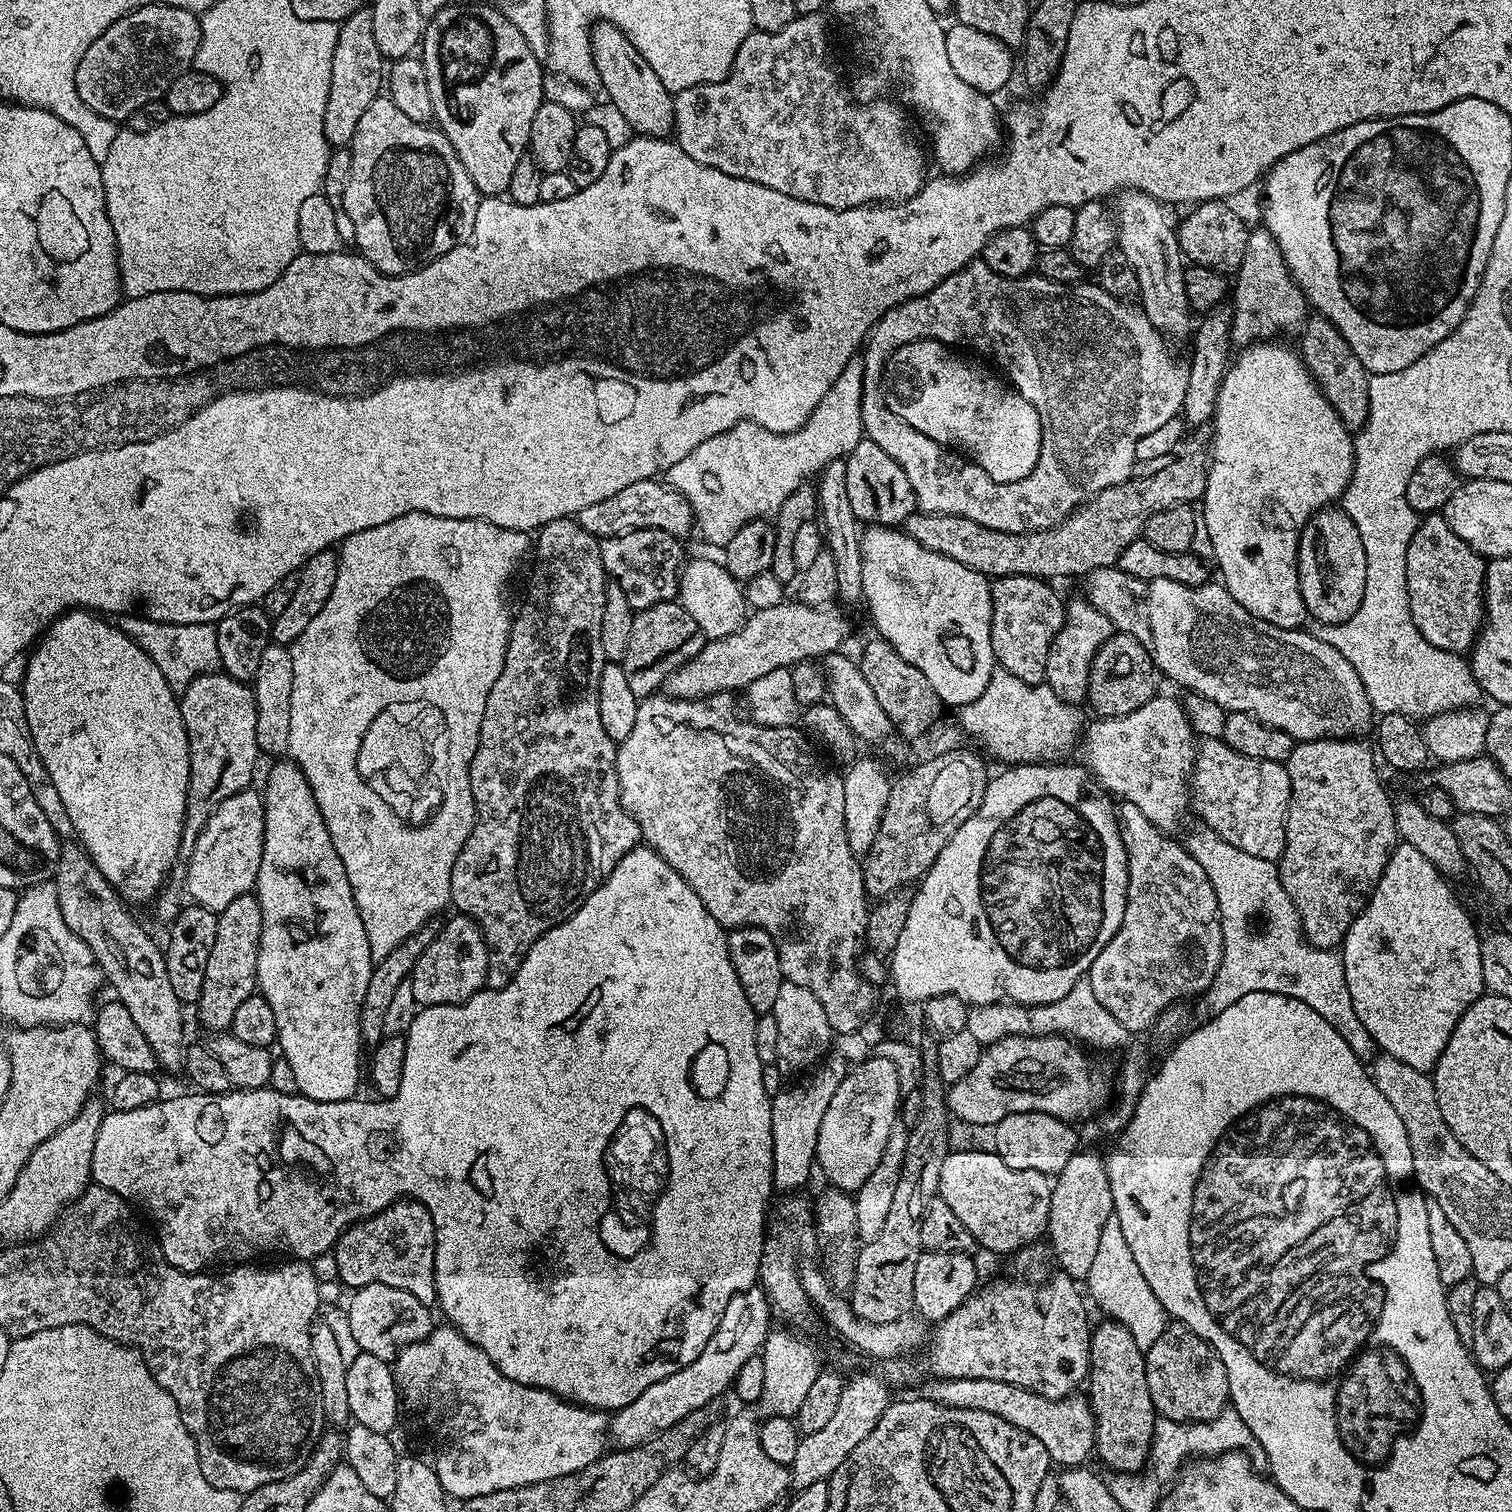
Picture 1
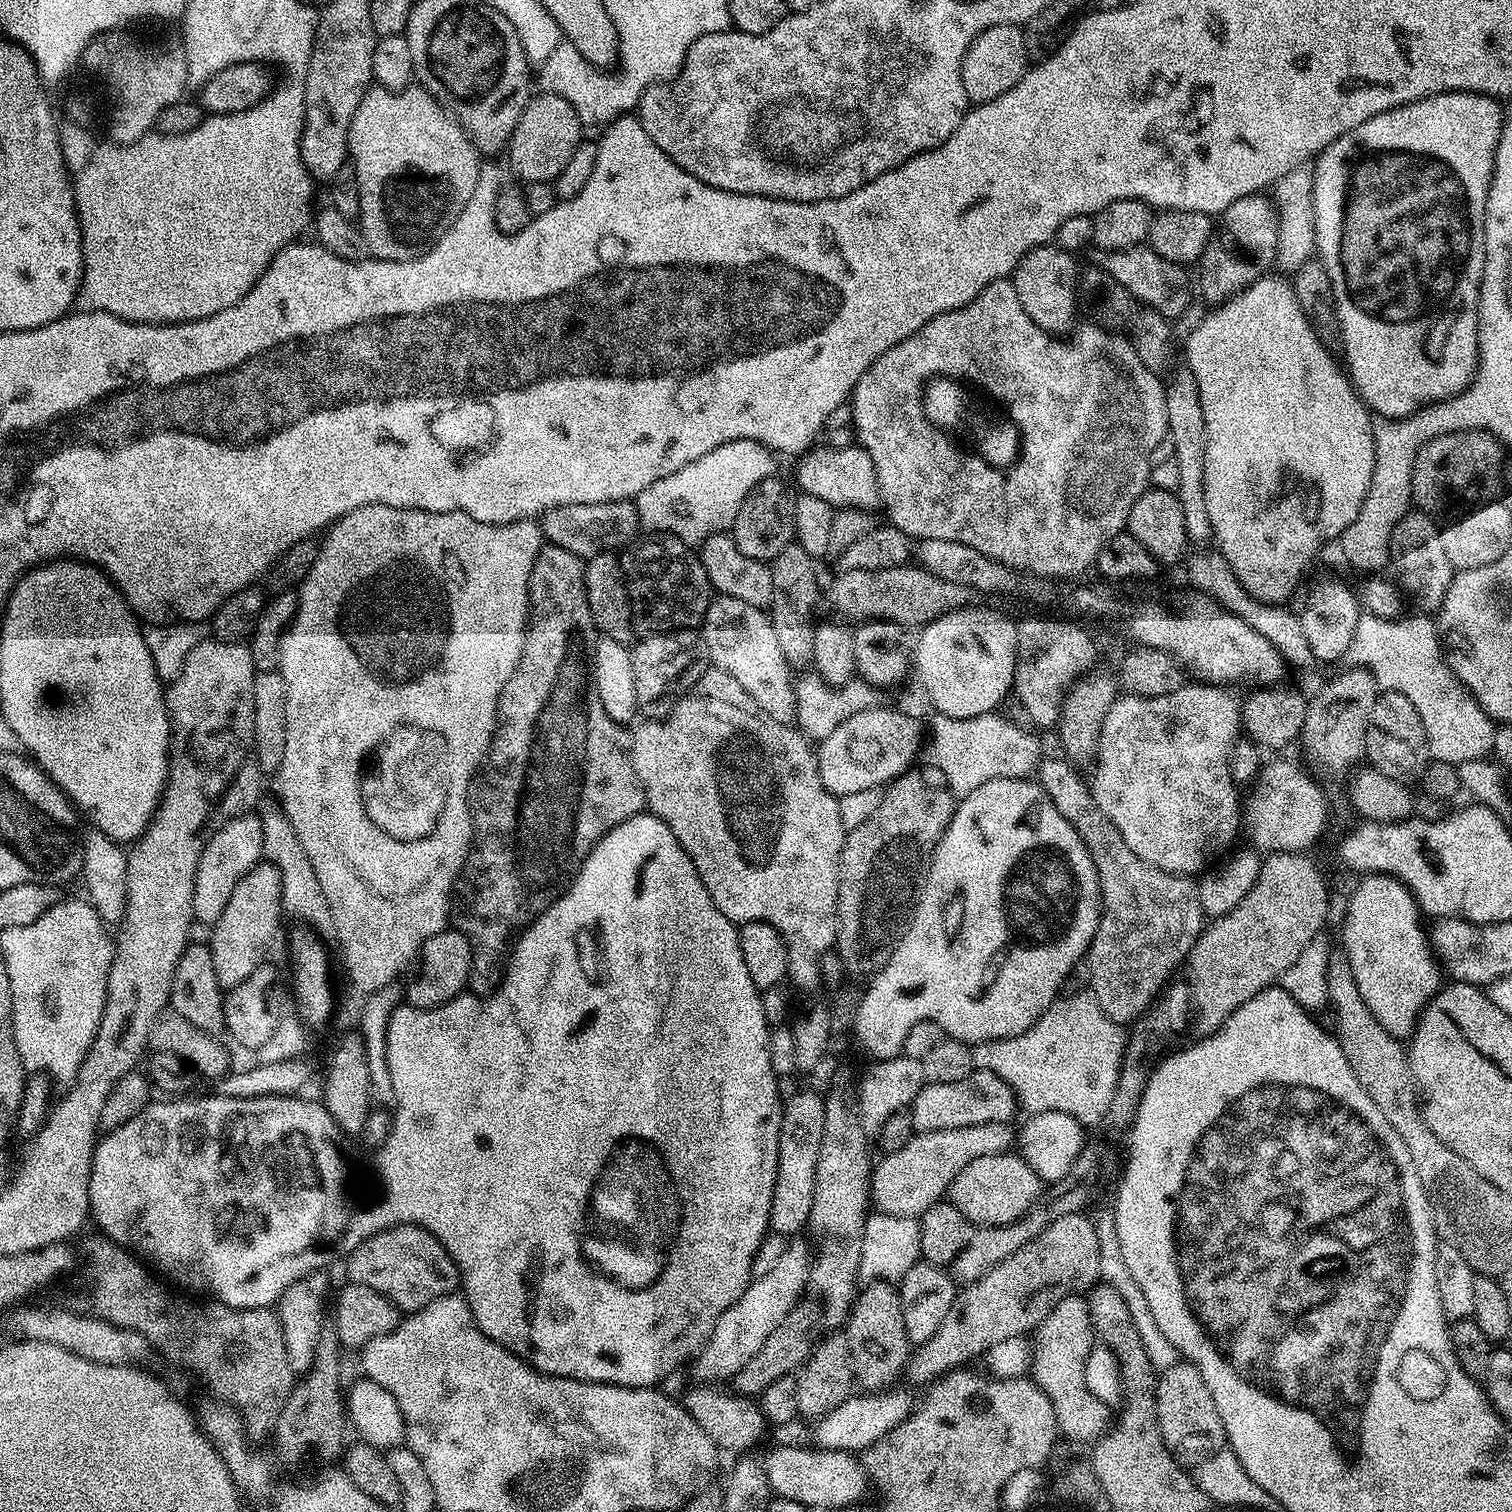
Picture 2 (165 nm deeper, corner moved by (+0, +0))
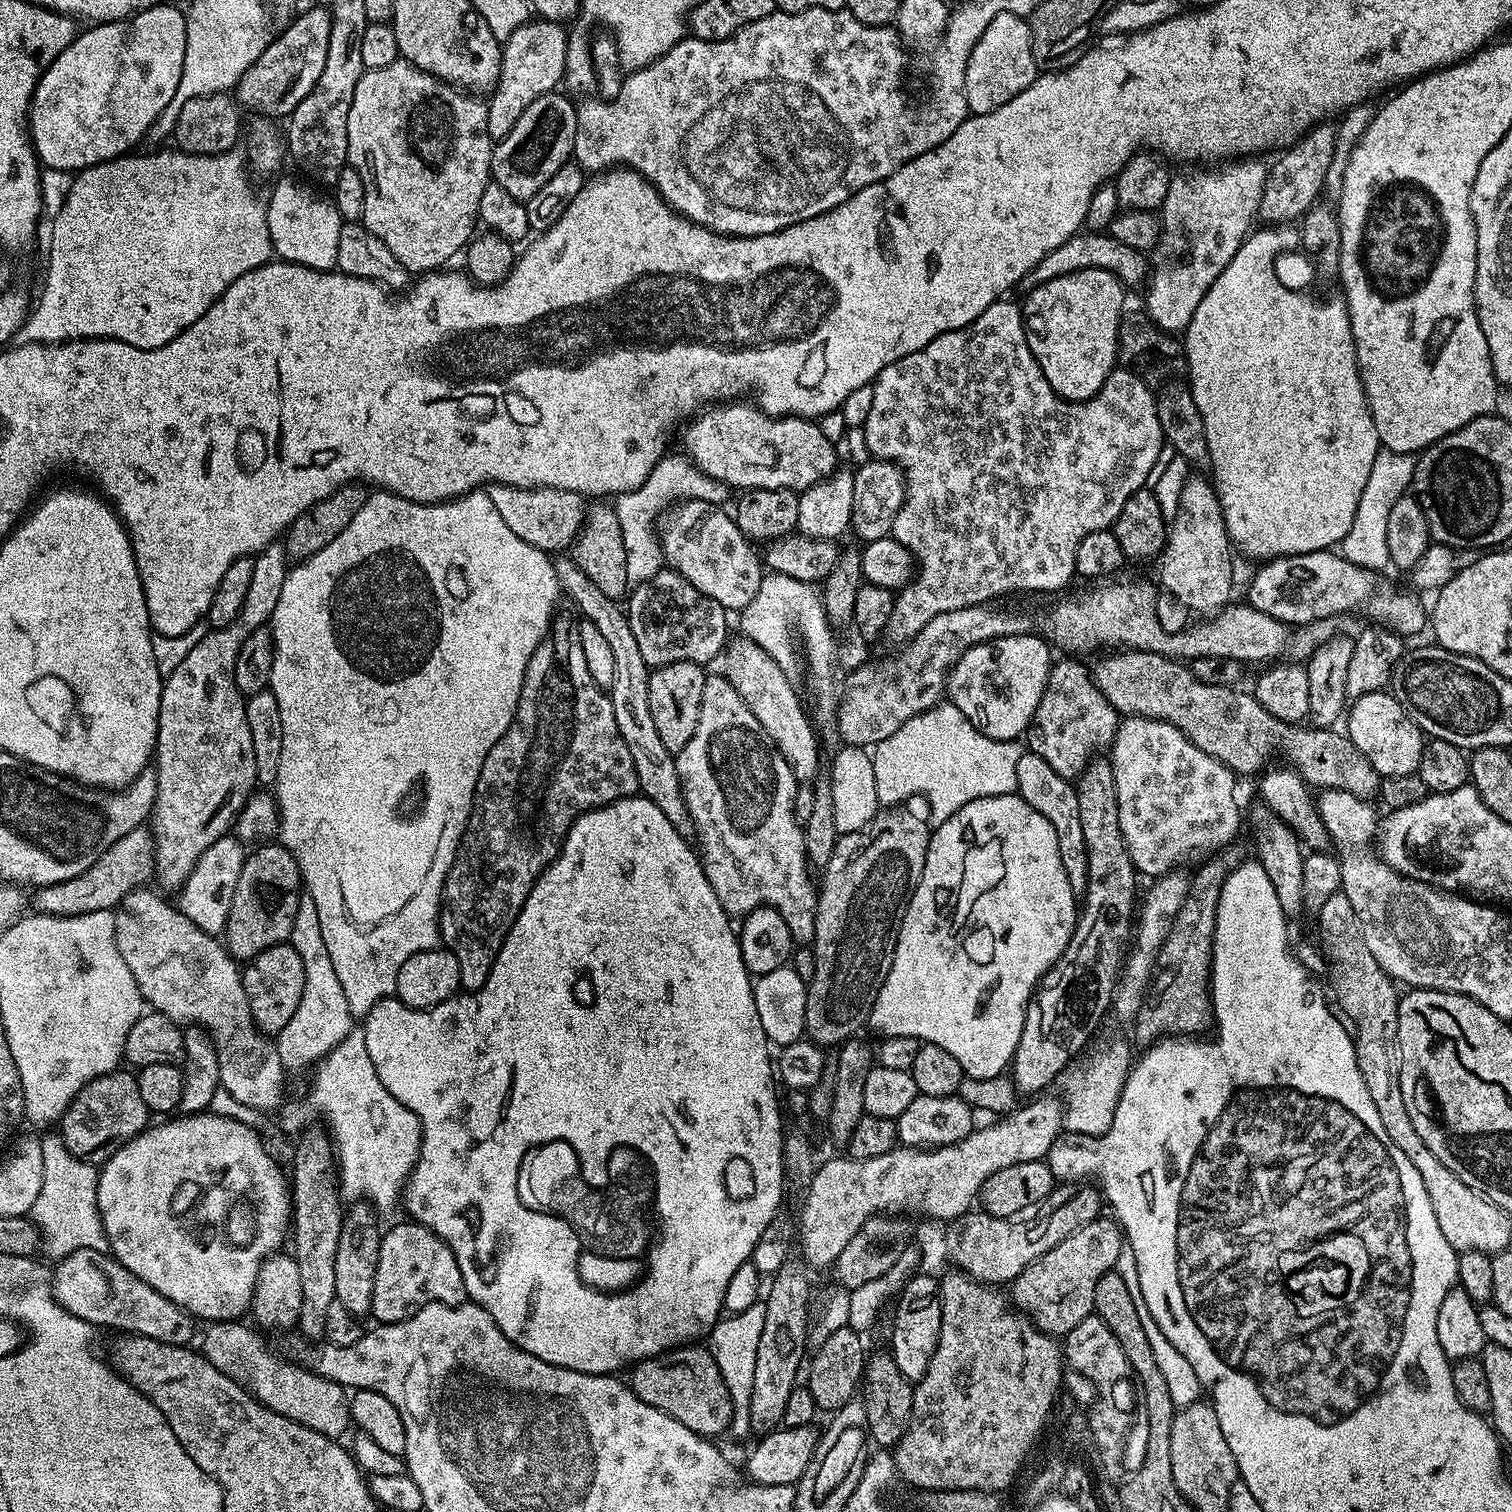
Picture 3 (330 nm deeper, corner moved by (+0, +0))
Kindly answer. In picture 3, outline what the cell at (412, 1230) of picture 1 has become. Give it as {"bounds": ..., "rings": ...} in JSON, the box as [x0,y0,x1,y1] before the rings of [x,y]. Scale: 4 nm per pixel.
{"bounds":[370,1223,468,1324],"rings":[[[407,1223],[396,1224],[381,1235],[370,1313],[376,1324],[402,1322],[427,1304],[463,1304],[468,1300],[462,1270],[458,1270],[458,1258],[450,1246],[425,1224]]]}

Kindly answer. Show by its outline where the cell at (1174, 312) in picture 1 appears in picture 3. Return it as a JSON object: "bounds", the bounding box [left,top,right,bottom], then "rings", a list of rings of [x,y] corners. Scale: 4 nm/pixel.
{"bounds":[1158,474,1234,618],"rings":[[[1196,474],[1189,475],[1186,486],[1182,488],[1182,498],[1176,515],[1170,520],[1168,540],[1164,543],[1164,550],[1158,557],[1158,565],[1160,564],[1158,584],[1163,595],[1165,592],[1166,595],[1173,596],[1178,603],[1185,604],[1192,612],[1197,612],[1197,617],[1200,618],[1207,618],[1219,612],[1233,599],[1232,556],[1234,557],[1234,545],[1228,539],[1224,511],[1220,505],[1220,499],[1216,496],[1215,487],[1205,477],[1204,480]]]}

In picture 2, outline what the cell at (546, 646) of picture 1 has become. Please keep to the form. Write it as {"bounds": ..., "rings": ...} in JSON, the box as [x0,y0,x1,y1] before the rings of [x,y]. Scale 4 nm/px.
{"bounds":[450,543,645,996],"rings":[[[545,543],[541,547],[538,558],[530,570],[528,583],[528,627],[524,634],[522,654],[518,658],[518,666],[514,674],[506,682],[502,694],[498,698],[496,707],[496,732],[492,735],[492,744],[484,755],[484,763],[476,770],[472,783],[468,789],[468,808],[472,811],[472,846],[450,901],[450,924],[455,931],[460,932],[470,942],[472,965],[468,975],[467,991],[473,996],[493,996],[504,980],[504,971],[508,969],[508,960],[520,936],[525,932],[536,918],[542,915],[547,908],[558,899],[571,884],[573,876],[580,871],[584,860],[592,852],[592,847],[601,840],[614,826],[626,822],[630,818],[641,815],[645,811],[644,791],[636,771],[632,765],[630,751],[630,736],[621,725],[615,724],[602,710],[602,702],[598,702],[596,691],[592,689],[592,674],[590,661],[592,646],[598,633],[592,624],[590,606],[587,604],[586,586],[584,585],[585,561],[579,556],[570,554],[570,550],[562,550],[562,546]]]}

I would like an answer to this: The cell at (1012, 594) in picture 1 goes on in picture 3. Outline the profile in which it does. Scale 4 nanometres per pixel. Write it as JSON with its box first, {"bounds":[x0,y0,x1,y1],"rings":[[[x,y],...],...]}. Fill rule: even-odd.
{"bounds":[1026,659,1118,781],"rings":[[[1057,659],[1048,672],[1046,690],[1038,710],[1034,710],[1032,724],[1026,733],[1027,751],[1038,754],[1049,764],[1050,770],[1062,778],[1075,781],[1086,766],[1103,750],[1111,749],[1118,727],[1118,713],[1098,690],[1089,665],[1079,664],[1079,659]],[[1060,660],[1060,661],[1059,661]]]}

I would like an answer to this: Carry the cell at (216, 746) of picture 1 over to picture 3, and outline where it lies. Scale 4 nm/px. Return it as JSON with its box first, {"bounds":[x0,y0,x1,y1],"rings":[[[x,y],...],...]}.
{"bounds":[150,543,289,889],"rings":[[[283,543],[267,544],[257,552],[254,575],[238,618],[230,626],[208,631],[206,638],[182,658],[174,674],[163,677],[154,753],[158,794],[150,817],[156,843],[154,880],[161,884],[161,889],[181,888],[194,866],[198,866],[198,858],[218,838],[233,831],[237,814],[257,787],[254,738],[250,738],[250,722],[246,722],[244,709],[246,698],[236,685],[234,666],[242,642],[271,621],[289,567]]]}

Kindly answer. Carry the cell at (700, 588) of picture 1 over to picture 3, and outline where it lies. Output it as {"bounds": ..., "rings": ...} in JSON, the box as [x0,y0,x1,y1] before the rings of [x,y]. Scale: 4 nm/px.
{"bounds":[722,638,822,781],"rings":[[[747,638],[739,639],[733,639],[727,645],[726,655],[723,657],[723,660],[725,659],[724,668],[722,668],[723,675],[727,676],[729,682],[734,686],[734,690],[738,690],[742,702],[746,702],[746,706],[750,706],[750,710],[758,718],[758,722],[762,722],[766,734],[770,734],[773,744],[776,745],[776,751],[782,754],[782,758],[790,766],[796,781],[815,781],[816,775],[822,771],[822,764],[820,764],[822,740],[818,732],[815,732],[817,729],[814,727],[814,720],[809,709],[808,712],[804,709],[804,704],[800,701],[795,686],[788,681],[788,676],[784,673],[787,671],[782,665],[774,658],[770,658],[770,654],[766,654],[766,650],[762,650],[754,641]]]}

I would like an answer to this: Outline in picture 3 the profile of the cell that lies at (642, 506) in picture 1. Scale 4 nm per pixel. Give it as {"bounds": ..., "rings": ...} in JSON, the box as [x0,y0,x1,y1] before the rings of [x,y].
{"bounds":[486,484,586,554],"rings":[[[489,484],[486,491],[490,502],[502,514],[506,526],[531,548],[549,554],[560,554],[571,549],[584,524],[586,500],[576,492],[557,488],[519,488],[509,484]]]}

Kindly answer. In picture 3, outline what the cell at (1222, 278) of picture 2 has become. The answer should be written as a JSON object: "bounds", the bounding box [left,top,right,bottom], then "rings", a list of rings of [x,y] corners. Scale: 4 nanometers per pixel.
{"bounds":[1258,122,1337,225],"rings":[[[1332,122],[1318,124],[1315,128],[1308,129],[1295,144],[1283,149],[1276,161],[1271,161],[1258,213],[1265,225],[1291,225],[1299,221],[1321,199],[1324,179],[1334,155],[1336,129],[1337,125]]]}

